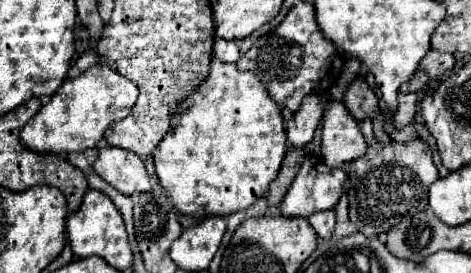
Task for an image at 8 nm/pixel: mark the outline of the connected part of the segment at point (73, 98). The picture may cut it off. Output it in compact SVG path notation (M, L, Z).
M95 65L79 77L63 81L59 91L39 109L31 123L23 127L23 145L31 147L31 151L47 151L53 155L95 147L111 123L121 121L131 113L137 95L139 89L133 81L121 77L109 65Z

